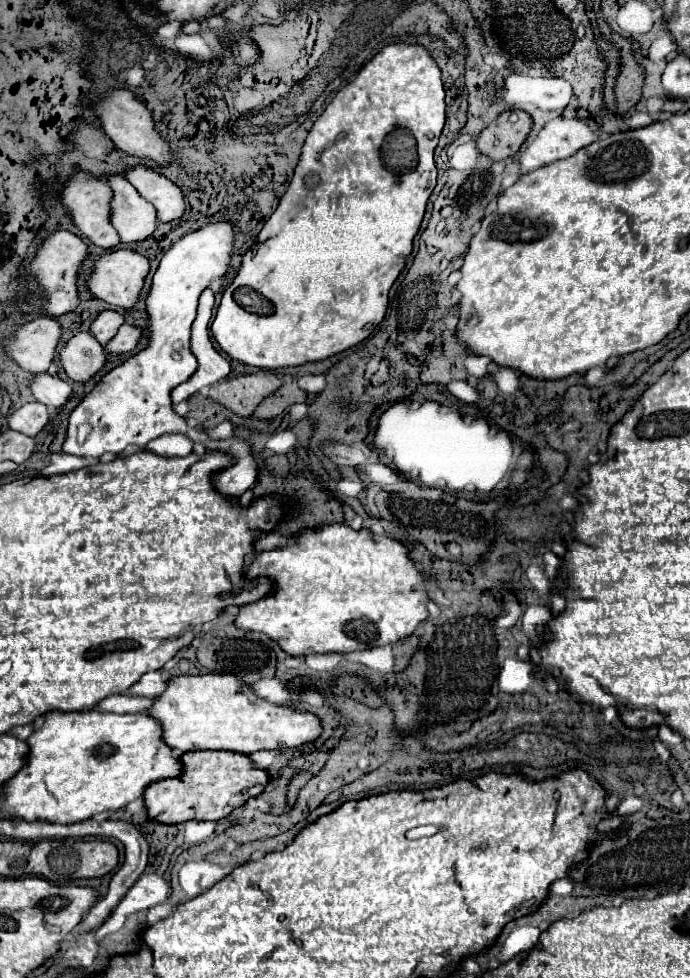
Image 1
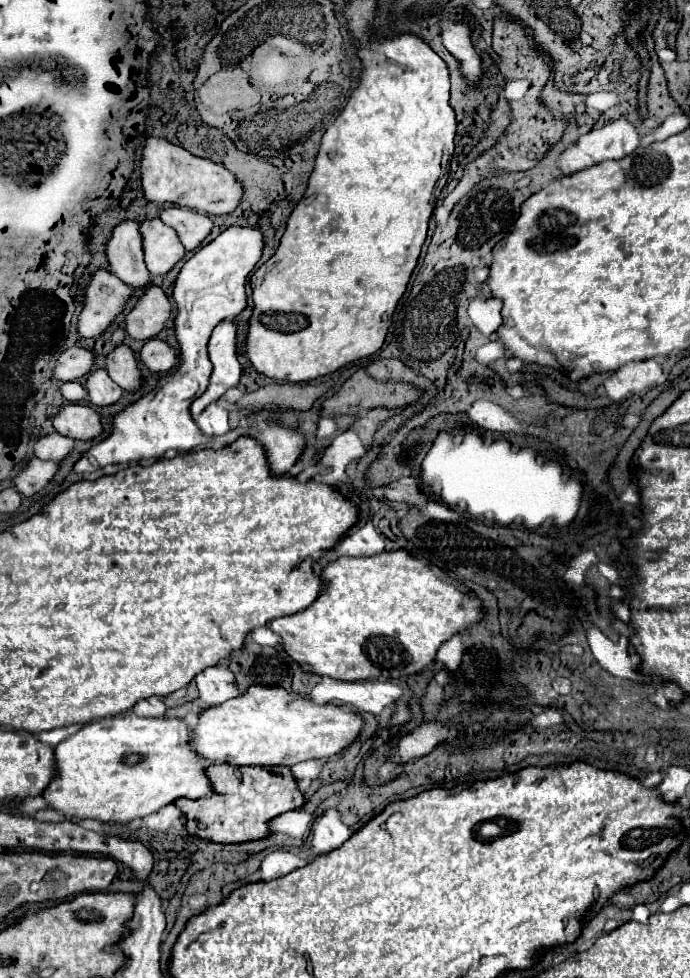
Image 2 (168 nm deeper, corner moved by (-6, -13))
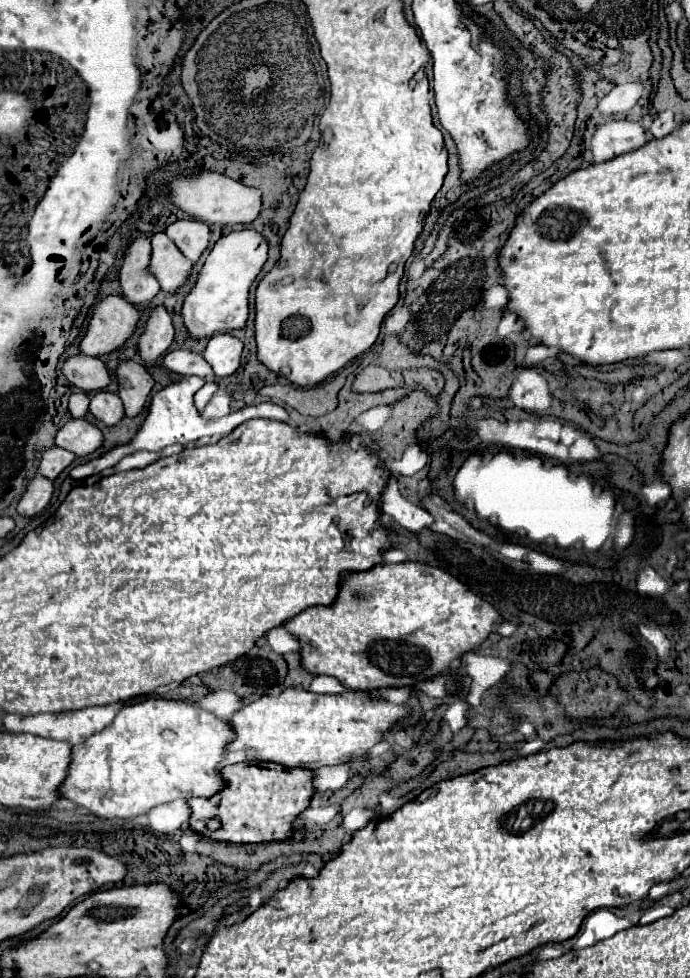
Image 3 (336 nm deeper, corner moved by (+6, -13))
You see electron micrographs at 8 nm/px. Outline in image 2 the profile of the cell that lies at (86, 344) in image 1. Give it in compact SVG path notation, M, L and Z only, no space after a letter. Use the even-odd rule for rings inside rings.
M94 369L92 373L88 373L88 377L86 377L86 389L90 393L90 403L98 405L98 407L116 403L120 399L120 395L122 395L120 385L116 385L108 377L106 369Z

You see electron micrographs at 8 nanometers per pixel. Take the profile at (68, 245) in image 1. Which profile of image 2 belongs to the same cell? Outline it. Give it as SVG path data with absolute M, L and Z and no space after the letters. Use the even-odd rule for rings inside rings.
M94 271L88 279L82 297L78 333L86 339L96 339L104 329L110 327L114 317L124 309L124 303L130 295L130 287L122 283L112 271Z

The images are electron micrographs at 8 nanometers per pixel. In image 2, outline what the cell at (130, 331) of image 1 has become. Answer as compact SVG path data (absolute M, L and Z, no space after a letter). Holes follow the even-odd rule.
M152 339L152 341L146 341L138 353L138 359L140 363L144 363L150 371L170 371L178 359L176 359L176 353L170 349L170 345L166 345L164 341L160 339Z

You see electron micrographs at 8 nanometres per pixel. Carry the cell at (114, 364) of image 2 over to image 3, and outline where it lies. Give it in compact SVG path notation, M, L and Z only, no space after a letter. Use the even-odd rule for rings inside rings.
M122 361L118 367L118 397L126 407L126 417L142 413L146 399L154 387L154 379L148 369L134 361Z

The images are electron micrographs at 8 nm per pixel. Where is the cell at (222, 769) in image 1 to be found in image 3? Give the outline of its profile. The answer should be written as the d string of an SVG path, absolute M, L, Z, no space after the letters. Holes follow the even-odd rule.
M252 761L228 765L222 771L226 789L210 799L190 799L190 827L206 837L228 843L268 843L292 837L292 823L310 807L316 791L312 771L286 767L274 761Z

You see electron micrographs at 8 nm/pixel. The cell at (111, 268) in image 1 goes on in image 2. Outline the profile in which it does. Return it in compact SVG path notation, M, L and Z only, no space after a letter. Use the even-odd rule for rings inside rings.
M148 285L138 297L132 299L132 309L126 315L124 329L134 339L152 339L164 329L170 311L172 305L162 289L158 285Z

